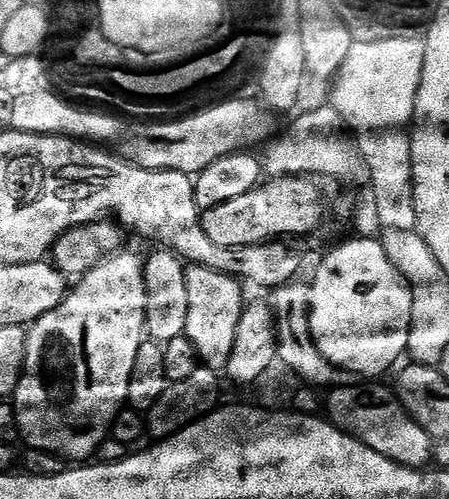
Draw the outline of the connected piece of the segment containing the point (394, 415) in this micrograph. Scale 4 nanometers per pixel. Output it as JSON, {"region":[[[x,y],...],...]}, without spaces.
{"region":[[[348,384],[330,391],[331,399],[327,402],[327,410],[331,425],[359,439],[373,452],[393,460],[399,466],[408,466],[410,470],[423,470],[433,462],[433,439],[416,424],[414,418],[407,413],[403,403],[394,393],[391,394],[379,384]]]}

